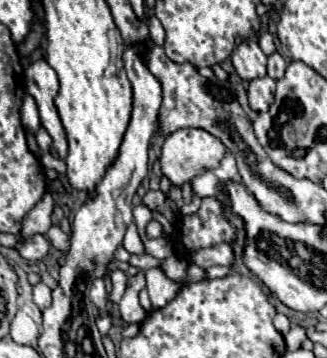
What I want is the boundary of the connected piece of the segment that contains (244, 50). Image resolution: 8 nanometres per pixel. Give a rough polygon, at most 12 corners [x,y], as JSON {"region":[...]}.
{"region":[[255,39],[231,55],[235,73],[253,81],[267,75],[267,55]]}

